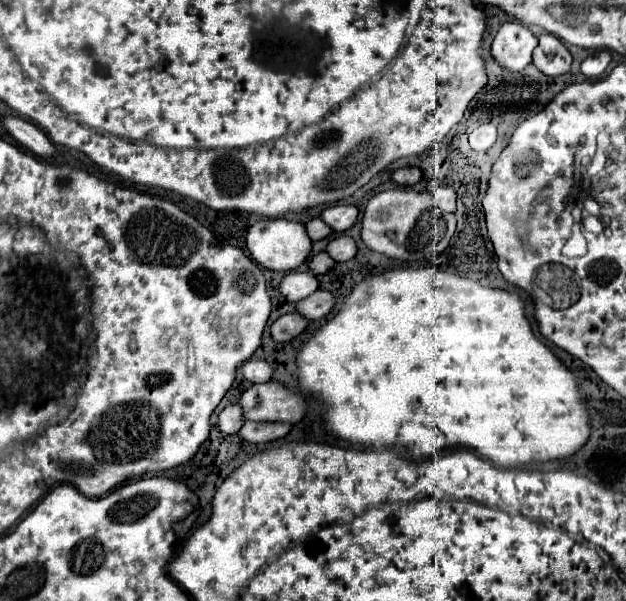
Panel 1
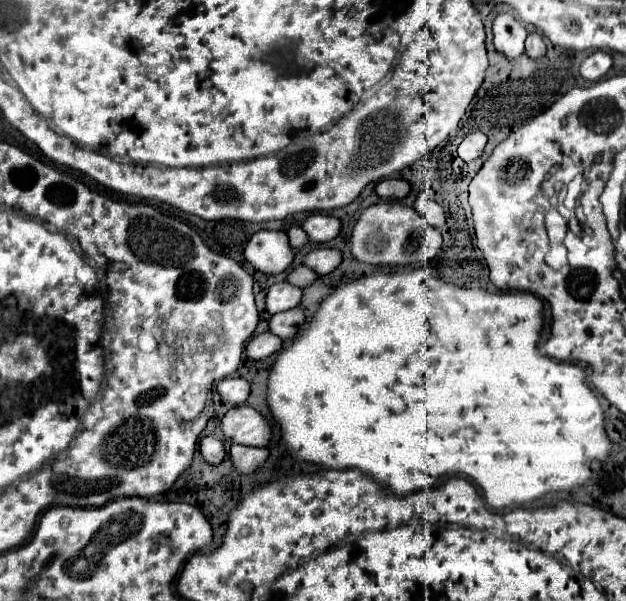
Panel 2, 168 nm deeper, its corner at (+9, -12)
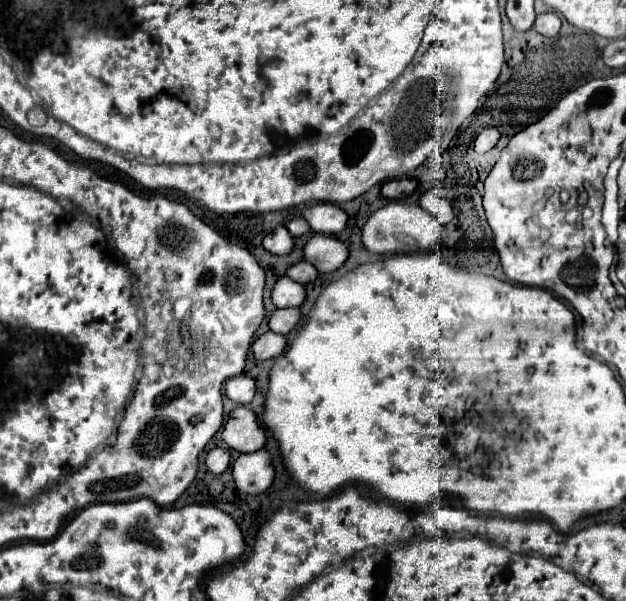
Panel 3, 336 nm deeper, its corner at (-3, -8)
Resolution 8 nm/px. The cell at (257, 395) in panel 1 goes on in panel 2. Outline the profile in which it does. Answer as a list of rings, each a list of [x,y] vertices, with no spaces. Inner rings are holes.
[[[240,404],[222,418],[222,434],[228,442],[244,446],[268,446],[272,438],[270,422],[252,406]]]

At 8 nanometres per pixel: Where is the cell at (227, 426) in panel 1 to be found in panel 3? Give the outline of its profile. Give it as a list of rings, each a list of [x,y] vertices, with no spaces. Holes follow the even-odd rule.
[[[220,448],[210,450],[208,456],[206,456],[206,468],[208,468],[212,474],[216,474],[216,476],[222,474],[222,472],[228,468],[228,464],[230,464],[230,454],[224,452],[224,450],[220,450]]]

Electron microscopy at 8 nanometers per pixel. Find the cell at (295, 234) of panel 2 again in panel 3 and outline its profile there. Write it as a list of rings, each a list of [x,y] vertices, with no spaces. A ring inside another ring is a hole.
[[[294,218],[294,220],[290,220],[290,222],[286,224],[286,228],[290,230],[292,236],[304,236],[304,234],[310,232],[310,226],[308,226],[308,222],[306,222],[304,218]]]

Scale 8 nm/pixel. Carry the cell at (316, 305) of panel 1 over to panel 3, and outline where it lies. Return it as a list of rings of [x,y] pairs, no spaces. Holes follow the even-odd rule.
[[[286,308],[286,310],[274,310],[270,320],[268,320],[268,328],[276,334],[288,334],[296,328],[300,320],[300,310],[298,308]]]

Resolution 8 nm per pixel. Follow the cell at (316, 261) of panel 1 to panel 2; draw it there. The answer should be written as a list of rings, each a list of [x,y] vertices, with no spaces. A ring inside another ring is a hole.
[[[298,266],[288,274],[288,282],[298,288],[306,288],[306,286],[314,284],[316,278],[318,278],[318,274],[314,270],[308,270],[308,266]]]

